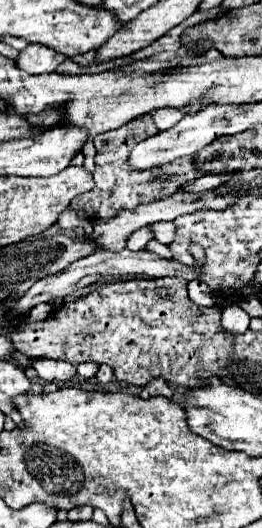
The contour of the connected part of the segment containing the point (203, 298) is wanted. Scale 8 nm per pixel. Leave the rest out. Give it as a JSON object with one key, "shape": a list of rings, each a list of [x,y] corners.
{"shape":[[[195,279],[195,281],[189,283],[189,297],[191,297],[193,303],[203,305],[203,307],[215,305],[215,295],[213,295],[213,291],[207,287],[207,283],[203,283],[203,281],[199,281],[199,279]]]}

